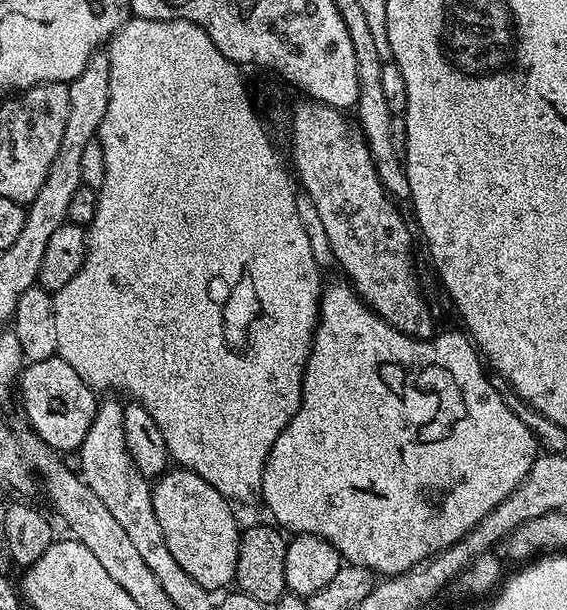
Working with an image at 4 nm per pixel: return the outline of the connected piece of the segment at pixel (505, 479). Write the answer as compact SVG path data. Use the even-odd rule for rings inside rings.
M350 283L331 284L322 289L319 298L319 315L321 317L315 326L315 336L311 340L311 353L303 375L303 393L301 406L297 414L281 430L277 442L267 455L263 471L262 503L267 503L271 511L270 519L280 529L291 534L308 532L328 540L339 552L346 563L367 568L372 574L388 578L409 572L425 560L431 559L441 550L453 546L469 530L493 510L529 474L533 466L537 449L535 436L527 429L527 424L503 401L503 396L487 381L488 369L481 359L470 336L459 332L443 332L431 337L430 340L418 340L405 335L401 330L389 326L351 287Z

